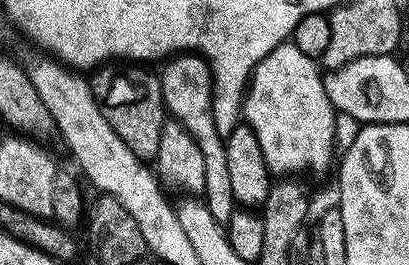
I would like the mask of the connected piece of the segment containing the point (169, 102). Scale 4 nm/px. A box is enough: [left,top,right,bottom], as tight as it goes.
[159,53,237,221]

